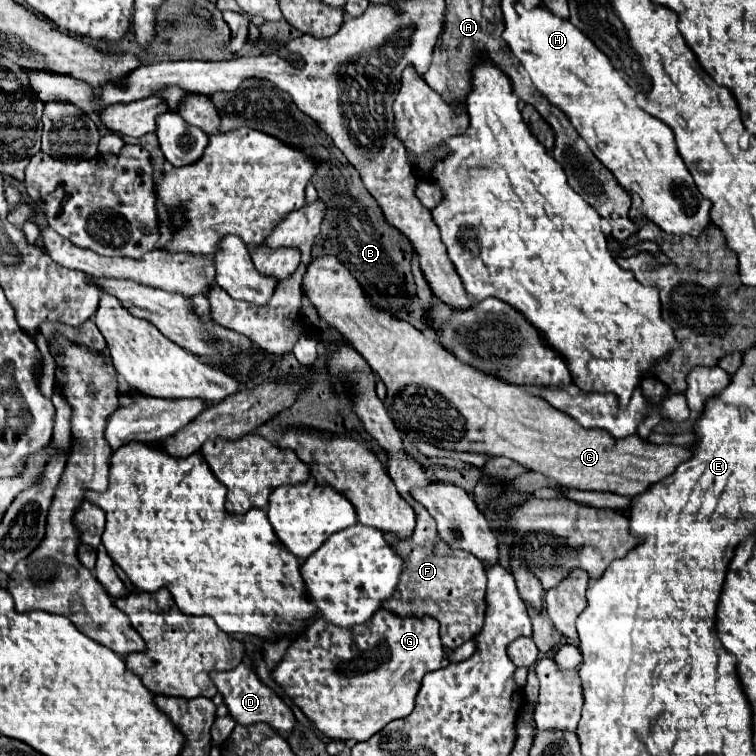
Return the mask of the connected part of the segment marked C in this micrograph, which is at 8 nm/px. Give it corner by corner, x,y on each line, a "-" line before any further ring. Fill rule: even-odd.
323,255
319,259
313,259
309,265
307,265
307,271
303,275
303,283
301,283
301,289
303,289
303,295
313,303
313,307
317,309
319,313
319,319
323,323
327,323
329,327
337,329
349,343
353,349
357,349
357,353
369,363
369,367
373,369
375,375
381,377
381,381
385,383
387,387
387,411
393,411
393,421
403,421
405,423
405,435
407,437
413,437
417,441
425,441
429,445
435,445
439,449
449,449
449,451
461,451
461,453
485,453
485,455
503,455
503,457
509,457
509,459
515,459
517,463
525,465
527,469
531,471
537,471
545,477
549,477
551,481
555,481
557,485
561,487
573,487
573,489
589,489
589,491
611,491
611,493
617,493
617,495
625,495
625,497
635,497
639,493
643,493
645,489
649,489
649,485
665,479
667,475
671,475
675,471
675,467
685,461
689,457
689,453
685,453
687,449
685,447
675,447
675,445
651,445
651,443
645,443
639,439
639,435
629,435
625,439
615,439
615,437
609,437
609,433
605,433
603,429
585,429
581,427
577,421
573,421
569,415
561,413
559,409
553,409
545,399
541,397
535,397
535,395
529,395
527,391
523,389
517,389
515,385
507,385
503,381
497,381
461,361
457,361
447,349
443,349
435,339
427,337
425,333
421,333
419,329
415,329
413,325
393,317
391,313
387,313
385,309
379,309
373,305
373,301
369,299
369,295
361,289
361,285
357,283
357,279
349,273
349,269
345,269
345,265
341,265
341,261
335,261
333,255

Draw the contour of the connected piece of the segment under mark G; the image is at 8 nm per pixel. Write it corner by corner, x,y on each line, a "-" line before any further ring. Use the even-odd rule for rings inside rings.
379,609
369,625
351,629
335,627
323,619
311,621
299,637
289,645
279,665
271,671
271,679
287,693
287,697
315,723
315,727
331,739
365,741
381,731
389,721
409,715
415,707
415,695
425,673
441,667
443,645
439,639
439,623
433,617
401,619
395,613

